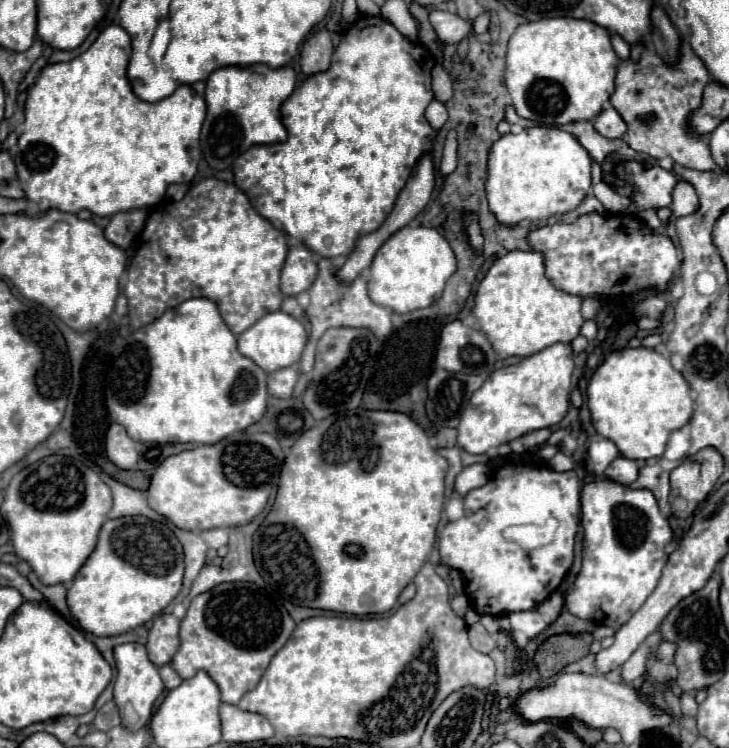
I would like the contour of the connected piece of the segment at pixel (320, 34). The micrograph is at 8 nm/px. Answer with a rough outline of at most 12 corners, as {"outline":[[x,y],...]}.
{"outline":[[328,30],[314,32],[302,46],[306,76],[330,68],[334,46]]}

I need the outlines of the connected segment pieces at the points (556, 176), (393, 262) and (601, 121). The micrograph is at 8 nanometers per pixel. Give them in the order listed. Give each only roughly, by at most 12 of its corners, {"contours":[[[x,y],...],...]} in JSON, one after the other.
{"contours":[[[554,126],[504,134],[486,194],[502,224],[546,222],[588,194],[592,160]],[[404,226],[370,264],[370,298],[428,308],[456,272],[448,240]],[[606,104],[594,126],[606,138],[622,138],[628,130],[612,104]]]}

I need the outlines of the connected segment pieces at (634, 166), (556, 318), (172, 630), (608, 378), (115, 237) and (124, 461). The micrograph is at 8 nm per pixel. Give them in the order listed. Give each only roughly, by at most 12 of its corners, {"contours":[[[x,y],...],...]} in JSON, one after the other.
{"contours":[[[624,162],[618,172],[634,186],[638,214],[672,204],[678,184],[660,166]],[[538,252],[494,260],[472,314],[504,360],[570,344],[578,296]],[[160,614],[146,642],[158,668],[178,650],[180,620]],[[650,348],[612,352],[588,384],[596,432],[630,460],[664,454],[690,386]],[[144,208],[110,218],[106,238],[128,248],[144,228]],[[120,424],[108,428],[106,454],[122,470],[138,452]]]}

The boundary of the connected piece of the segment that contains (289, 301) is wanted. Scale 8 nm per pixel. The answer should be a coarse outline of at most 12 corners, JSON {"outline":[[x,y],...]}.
{"outline":[[294,296],[282,300],[282,310],[294,318],[302,318],[304,310]]}

